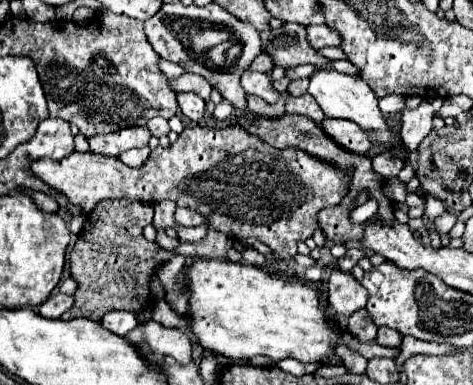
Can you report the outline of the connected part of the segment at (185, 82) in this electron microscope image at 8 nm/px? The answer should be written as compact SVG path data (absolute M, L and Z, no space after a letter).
M184 73L184 75L176 77L176 79L168 79L168 85L170 85L170 89L172 89L176 95L178 95L178 93L188 93L188 91L192 91L192 93L200 95L202 99L210 99L210 91L212 91L212 87L208 85L208 81L204 81L202 77L194 75L194 73Z

